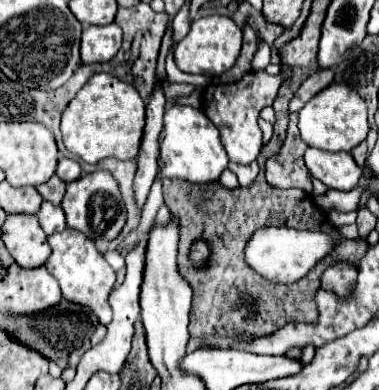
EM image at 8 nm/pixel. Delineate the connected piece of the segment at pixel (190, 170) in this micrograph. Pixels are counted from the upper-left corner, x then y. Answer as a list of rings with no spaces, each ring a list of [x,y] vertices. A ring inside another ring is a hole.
[[[172,105],[170,109],[166,109],[164,113],[164,137],[160,143],[160,175],[156,177],[148,201],[142,209],[142,219],[140,225],[134,229],[126,241],[122,243],[122,247],[126,243],[133,243],[136,241],[138,232],[148,233],[154,217],[158,213],[160,207],[160,187],[162,187],[162,179],[164,177],[178,177],[178,179],[188,179],[190,183],[216,183],[222,175],[222,171],[228,167],[228,155],[220,143],[220,135],[218,129],[214,127],[214,123],[202,113],[202,109],[194,109],[188,105]]]

